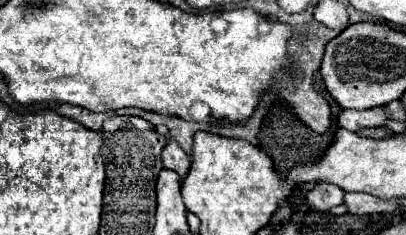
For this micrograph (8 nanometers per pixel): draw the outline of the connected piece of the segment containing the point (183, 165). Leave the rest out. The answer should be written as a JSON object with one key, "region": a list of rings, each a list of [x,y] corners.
{"region":[[[168,140],[168,146],[162,150],[162,160],[164,160],[164,168],[174,170],[180,180],[184,180],[184,176],[190,170],[190,156],[178,146],[176,140]]]}

